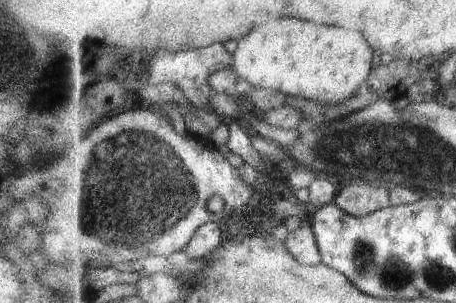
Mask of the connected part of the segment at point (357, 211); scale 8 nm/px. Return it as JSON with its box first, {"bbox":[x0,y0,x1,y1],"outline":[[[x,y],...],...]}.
{"bbox":[335,183,391,217],"outline":[[[374,183],[347,184],[339,190],[335,202],[342,211],[364,217],[391,206],[391,189]]]}

